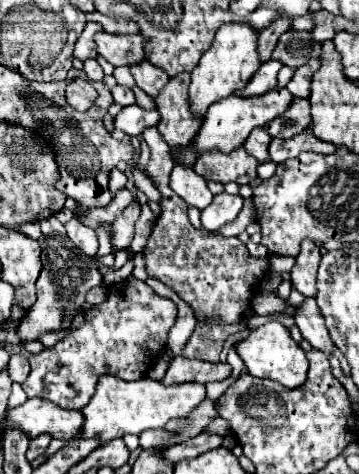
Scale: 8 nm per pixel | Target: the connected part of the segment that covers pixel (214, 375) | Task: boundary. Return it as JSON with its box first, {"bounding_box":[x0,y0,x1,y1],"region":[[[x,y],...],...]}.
{"bounding_box":[161,356,231,384],"region":[[[183,356],[173,358],[165,378],[161,380],[163,384],[185,384],[185,382],[199,382],[207,384],[213,380],[225,380],[231,376],[231,366],[229,364],[211,364],[211,362],[201,362],[201,360],[189,360]]]}

